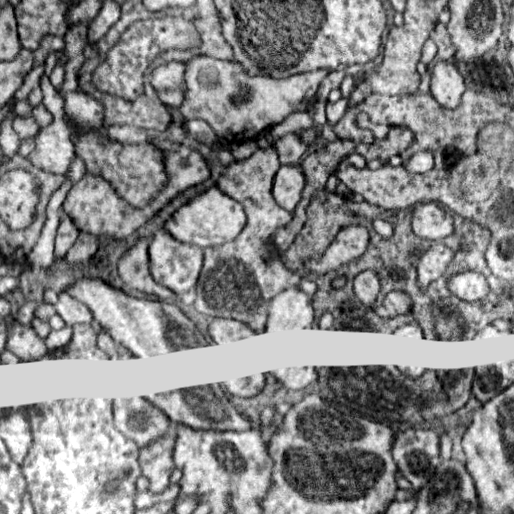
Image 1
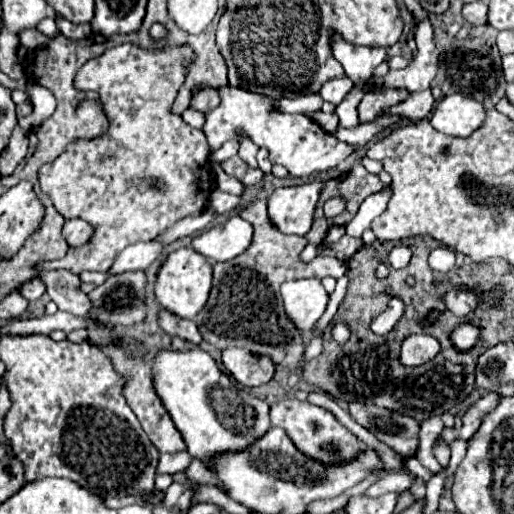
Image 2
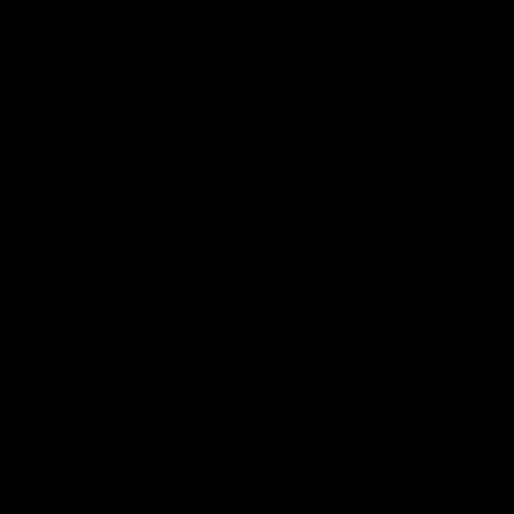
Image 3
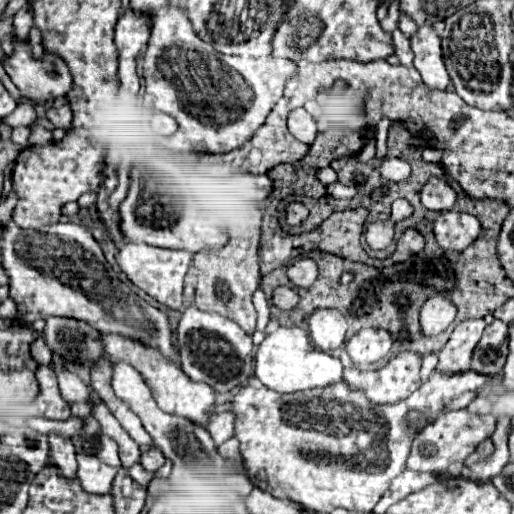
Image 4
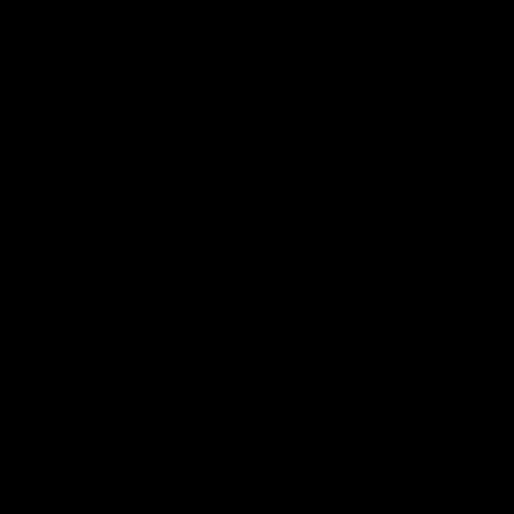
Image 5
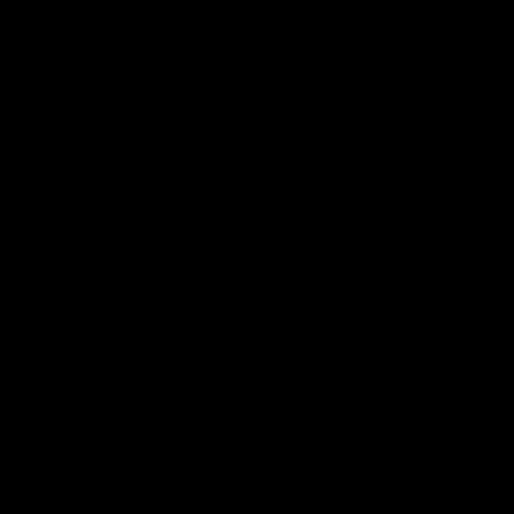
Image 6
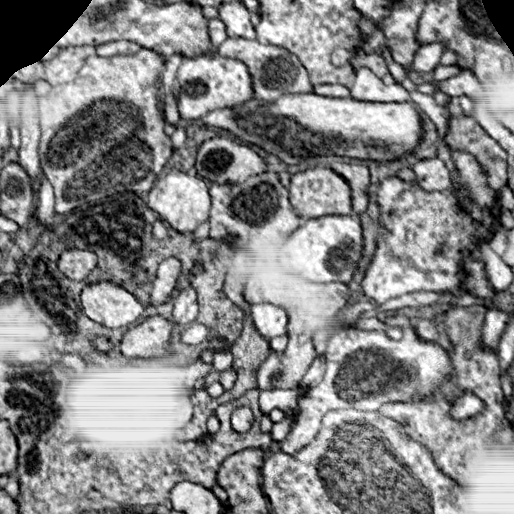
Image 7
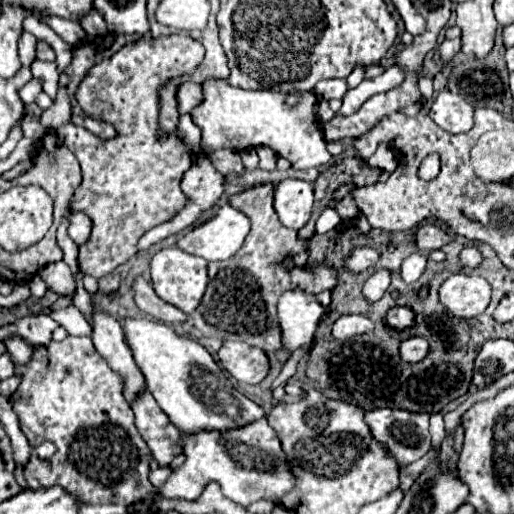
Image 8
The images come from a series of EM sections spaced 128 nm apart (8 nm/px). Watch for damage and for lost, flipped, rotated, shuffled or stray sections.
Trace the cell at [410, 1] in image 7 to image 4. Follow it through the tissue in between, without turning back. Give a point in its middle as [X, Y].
[49, 404]

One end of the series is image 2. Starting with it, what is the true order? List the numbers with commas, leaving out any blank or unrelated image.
2, 8, 1, 7, 4

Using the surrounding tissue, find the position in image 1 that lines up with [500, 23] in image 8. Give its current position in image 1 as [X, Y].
[498, 5]

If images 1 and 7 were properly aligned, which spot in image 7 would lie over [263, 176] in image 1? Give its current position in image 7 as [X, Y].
[289, 320]

